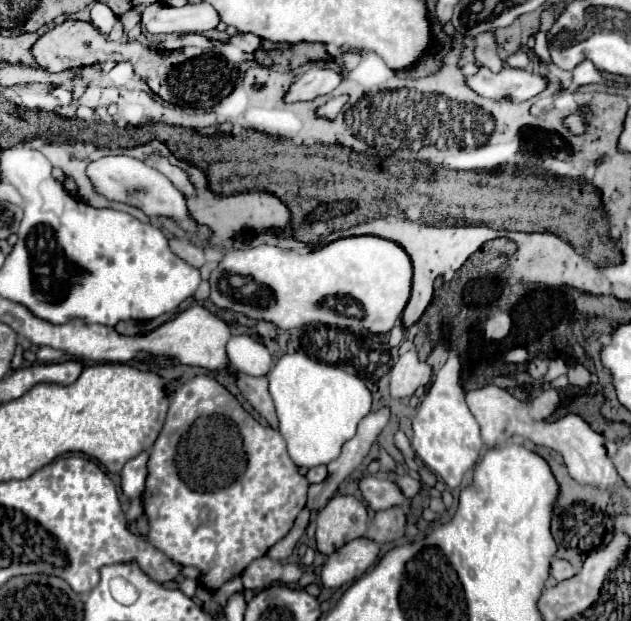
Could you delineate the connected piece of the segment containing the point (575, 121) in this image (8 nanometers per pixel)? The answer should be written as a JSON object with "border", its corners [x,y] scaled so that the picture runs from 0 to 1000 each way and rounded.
{"border":[[[902,184],[892,190],[892,203],[905,216],[927,216],[930,213],[930,190],[924,184]]]}

